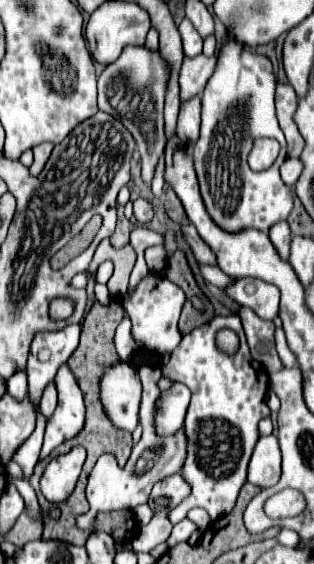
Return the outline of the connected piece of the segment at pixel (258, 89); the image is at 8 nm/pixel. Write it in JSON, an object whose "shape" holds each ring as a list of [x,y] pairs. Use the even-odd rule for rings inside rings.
{"shape":[[[227,31],[217,67],[203,91],[201,135],[193,149],[193,161],[209,215],[219,227],[231,233],[247,227],[269,231],[273,223],[287,219],[293,209],[293,191],[279,177],[279,167],[287,159],[287,143],[275,115],[275,87],[277,79],[269,57],[251,51]],[[259,137],[277,139],[281,153],[275,165],[255,173],[247,163],[247,155]]]}

